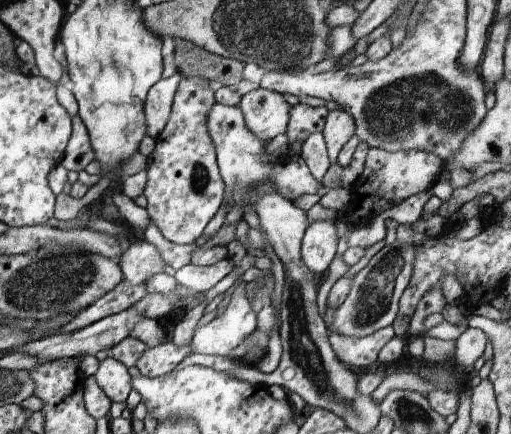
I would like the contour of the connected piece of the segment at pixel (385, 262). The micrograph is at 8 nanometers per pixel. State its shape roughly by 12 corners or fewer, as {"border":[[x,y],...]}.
{"border":[[382,249],[353,277],[328,333],[364,337],[393,323],[417,252]]}

